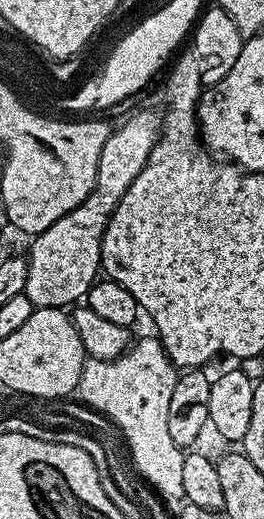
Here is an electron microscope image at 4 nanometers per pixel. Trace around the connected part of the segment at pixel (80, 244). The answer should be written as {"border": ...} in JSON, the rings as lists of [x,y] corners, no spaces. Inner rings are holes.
{"border":[[[141,109],[133,113],[121,126],[109,134],[103,151],[99,151],[99,163],[95,175],[95,189],[81,205],[75,207],[63,219],[55,219],[47,231],[36,234],[27,252],[27,281],[25,294],[38,309],[65,309],[84,302],[89,288],[99,280],[101,244],[109,217],[119,207],[119,199],[127,195],[127,187],[135,183],[139,171],[147,163],[151,151],[161,140],[163,117],[153,109]]]}

